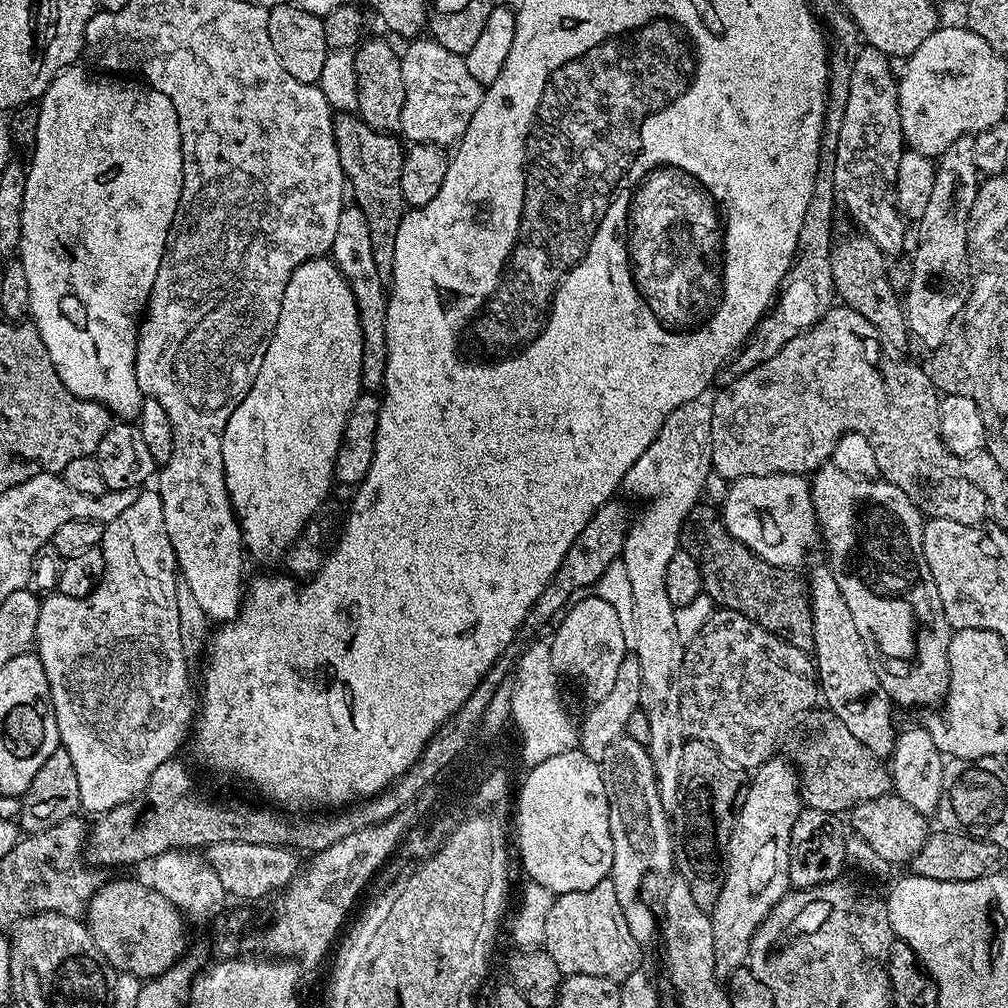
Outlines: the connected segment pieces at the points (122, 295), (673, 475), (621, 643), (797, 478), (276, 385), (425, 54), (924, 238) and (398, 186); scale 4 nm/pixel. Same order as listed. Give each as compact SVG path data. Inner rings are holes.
M80 67L66 68L56 75L51 86L38 101L38 138L34 150L30 153L32 164L27 165L26 202L22 202L22 238L18 249L18 262L26 270L26 282L30 282L31 323L40 331L42 342L46 342L50 362L54 362L54 370L58 370L58 378L62 378L66 390L70 390L70 394L74 394L80 400L98 402L121 421L132 422L139 417L140 407L146 399L136 377L138 325L148 297L152 295L154 278L158 278L158 266L162 266L162 258L168 245L168 233L172 230L176 207L184 185L180 123L174 110L174 102L170 102L170 98L166 98L162 90L139 79L136 81L124 80L128 78L117 78L115 75L99 76L96 72L87 72Z
M703 399L691 400L664 419L662 430L658 430L654 442L642 450L642 458L630 466L622 485L623 491L645 500L644 509L637 516L635 513L629 523L622 563L626 566L626 578L630 578L630 636L642 677L639 711L644 712L646 722L650 722L650 742L646 747L654 762L658 794L668 810L680 806L682 746L686 737L680 717L680 677L685 645L678 639L677 609L666 594L666 570L670 558L680 548L680 531L690 510L701 503L704 483L711 471L712 405Z
M584 594L559 617L555 628L556 633L550 637L549 650L550 662L554 662L556 673L585 684L584 692L589 696L589 701L606 698L614 686L618 666L622 666L625 656L630 652L626 625L618 618L618 610L594 594Z
M774 474L731 481L722 501L724 529L747 546L759 560L779 568L799 569L804 555L818 540L812 486L803 475Z
M328 258L308 260L290 274L290 282L286 282L286 294L282 294L282 310L278 310L278 326L274 326L274 334L268 343L266 354L262 358L262 370L258 370L258 378L254 378L254 386L250 386L250 394L242 398L242 402L230 414L230 422L226 422L222 436L222 466L226 478L226 490L240 522L240 531L244 537L247 555L262 563L271 560L279 561L292 543L304 530L304 525L315 516L317 510L325 503L328 491L334 488L334 458L338 458L338 446L342 442L342 430L346 430L346 418L350 418L350 410L360 397L360 375L362 374L362 326L358 322L358 306L354 302L354 294L337 270L336 265Z
M416 38L408 49L403 49L400 65L402 66L402 82L406 82L406 106L402 106L402 118L399 131L404 132L403 139L412 144L455 145L466 134L466 126L470 126L470 118L474 118L474 110L478 110L480 99L484 97L484 88L466 70L464 57L446 50L431 38Z
M964 133L960 138L956 138L942 155L937 157L935 165L934 187L930 192L929 204L916 224L918 240L912 258L912 276L903 301L909 333L915 339L917 337L928 347L928 350L935 350L945 340L950 322L963 313L971 292L971 272L968 266L968 220L980 185L980 173L974 161L973 135Z
M340 114L334 120L334 138L338 146L338 158L344 171L350 192L356 195L355 207L366 214L366 223L370 225L370 247L374 253L374 266L378 270L378 278L382 278L385 286L392 283L392 271L394 270L394 245L398 239L398 226L402 226L402 218L406 211L404 195L402 194L402 162L405 149L400 148L401 141L393 138L387 132L376 132L373 128L360 119L356 114Z

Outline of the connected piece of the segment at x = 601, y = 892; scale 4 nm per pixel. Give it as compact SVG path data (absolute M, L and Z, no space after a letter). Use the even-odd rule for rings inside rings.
M611 879L598 882L598 886L590 886L590 890L559 893L546 917L546 938L542 948L550 954L550 958L554 958L564 976L594 974L598 978L619 982L641 967L642 946L634 934L630 934L630 926L626 926Z

